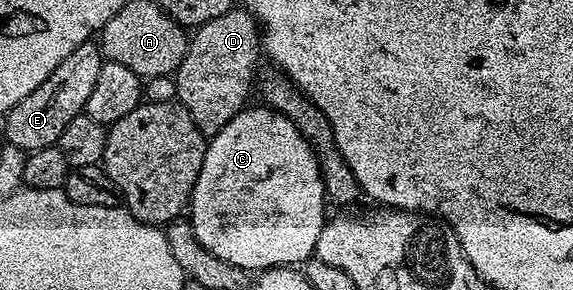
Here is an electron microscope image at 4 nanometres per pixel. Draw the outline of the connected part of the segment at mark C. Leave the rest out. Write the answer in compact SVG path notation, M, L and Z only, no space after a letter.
M247 107L242 109L223 129L209 138L204 163L200 167L200 175L196 179L196 187L192 191L188 206L188 220L200 247L204 247L204 251L212 251L212 255L216 255L216 259L224 259L224 263L232 263L247 271L301 266L309 257L314 256L316 239L320 239L320 231L325 227L328 220L328 212L326 213L328 202L322 182L322 172L318 166L318 154L306 141L305 135L298 130L297 125L289 121L283 113L278 113L269 107L261 108Z

